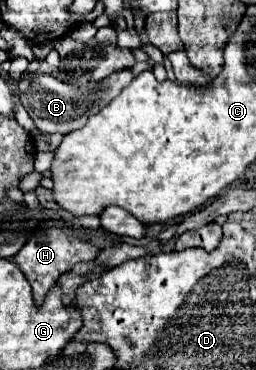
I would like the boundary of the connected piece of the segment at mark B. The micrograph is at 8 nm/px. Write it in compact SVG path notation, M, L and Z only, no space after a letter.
M119 70L119 72L111 74L109 78L105 78L103 82L91 82L87 86L73 88L73 86L67 86L49 74L31 74L23 82L19 82L21 104L29 112L29 116L33 118L35 126L41 132L67 134L77 128L83 128L85 120L91 114L99 112L103 106L107 106L131 82L131 78L133 78L133 74L129 70Z

